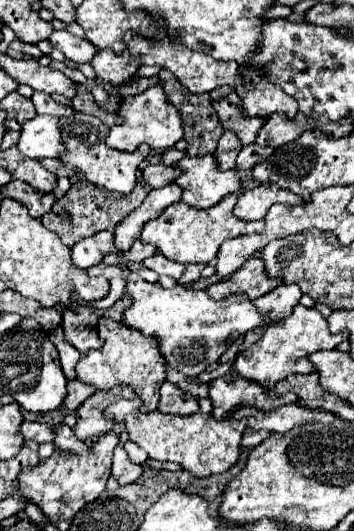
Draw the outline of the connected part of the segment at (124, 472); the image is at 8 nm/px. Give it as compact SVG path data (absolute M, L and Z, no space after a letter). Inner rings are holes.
M123 447L115 449L115 463L113 463L113 477L119 485L129 485L143 473L143 465L135 465L129 461Z

